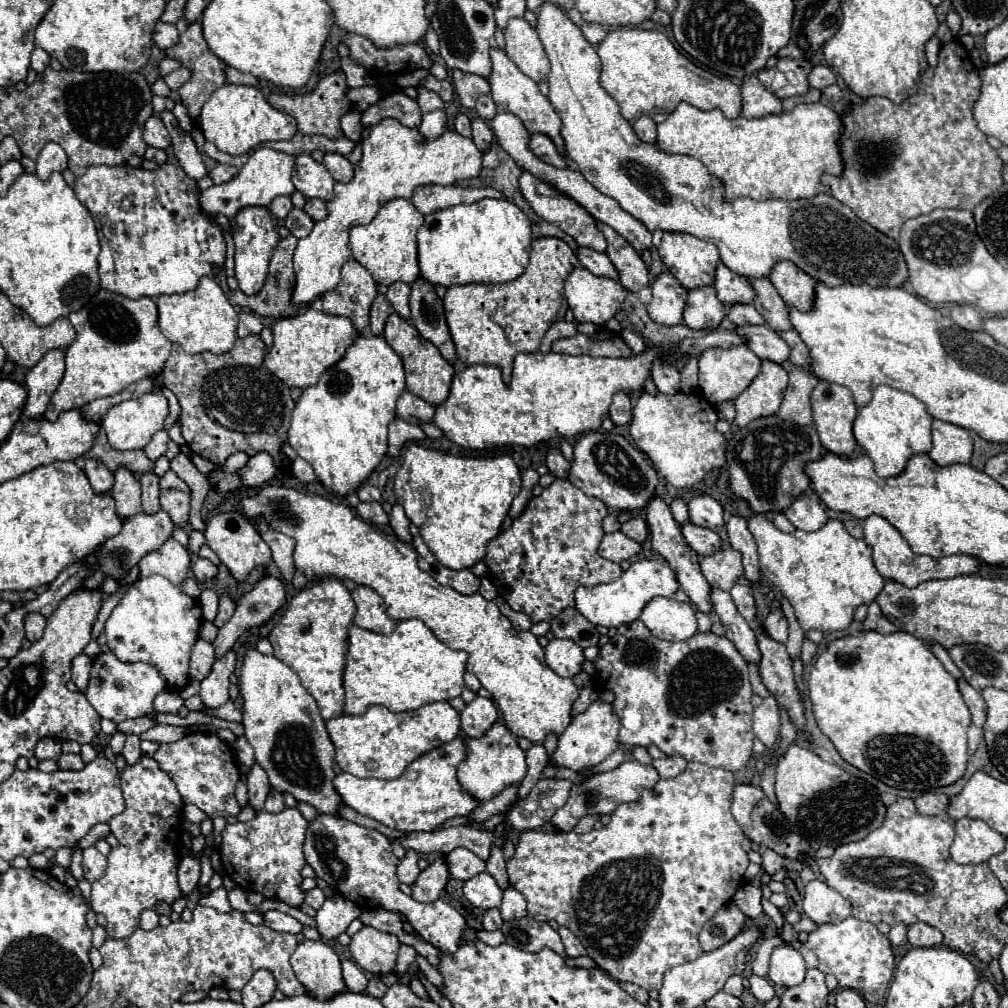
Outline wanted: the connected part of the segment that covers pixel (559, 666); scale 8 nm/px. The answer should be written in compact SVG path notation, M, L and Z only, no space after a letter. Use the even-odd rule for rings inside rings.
M553 639L545 647L547 665L561 677L575 677L583 671L583 649L571 639Z

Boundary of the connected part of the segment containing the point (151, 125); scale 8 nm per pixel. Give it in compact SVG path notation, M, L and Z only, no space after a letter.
M151 115L143 127L143 139L147 145L157 149L167 149L171 145L171 137L157 115Z

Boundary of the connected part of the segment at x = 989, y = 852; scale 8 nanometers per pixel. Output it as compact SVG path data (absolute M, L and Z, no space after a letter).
M963 817L955 821L955 831L957 835L951 845L951 859L955 863L985 863L1005 849L1005 837L981 819Z

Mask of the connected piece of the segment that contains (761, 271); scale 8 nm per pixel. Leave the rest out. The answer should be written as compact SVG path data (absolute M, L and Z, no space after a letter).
M545 1L539 11L537 11L537 33L541 37L541 43L545 47L545 53L551 61L551 73L547 77L547 83L549 83L549 101L551 105L555 107L557 115L561 117L563 125L561 125L561 137L565 141L565 149L567 149L567 157L577 165L577 169L581 171L581 175L597 189L601 191L603 195L607 197L613 197L621 209L625 209L629 215L633 215L635 219L639 219L649 231L669 231L669 233L687 233L687 235L693 235L693 237L699 237L703 241L711 241L713 245L717 245L719 249L719 255L721 255L721 261L723 265L727 265L731 271L743 275L743 277L767 277L769 271L773 269L773 265L779 261L779 259L789 259L793 261L797 267L801 267L807 275L811 275L813 279L817 281L823 281L827 287L837 287L837 285L843 285L843 283L853 283L853 285L861 285L861 283L867 283L871 287L897 287L901 285L903 281L907 281L907 265L905 265L905 259L899 251L899 245L897 241L893 241L891 237L879 233L877 229L873 229L869 223L861 221L847 205L843 205L841 201L837 201L835 197L831 195L817 195L817 199L797 199L797 201L781 201L781 199L771 199L771 201L755 201L755 199L749 199L749 197L741 197L741 199L735 199L735 201L727 201L725 199L725 193L723 193L723 181L719 181L719 177L711 177L711 173L707 173L707 167L695 159L695 157L687 157L687 155L673 155L673 153L665 153L661 151L657 145L649 145L649 143L643 143L639 141L639 137L635 135L633 127L629 125L627 119L623 119L623 115L619 113L619 107L617 103L611 99L611 95L599 85L599 73L601 73L601 59L595 51L595 47L583 37L581 29L569 19L569 15L555 3L551 1Z

